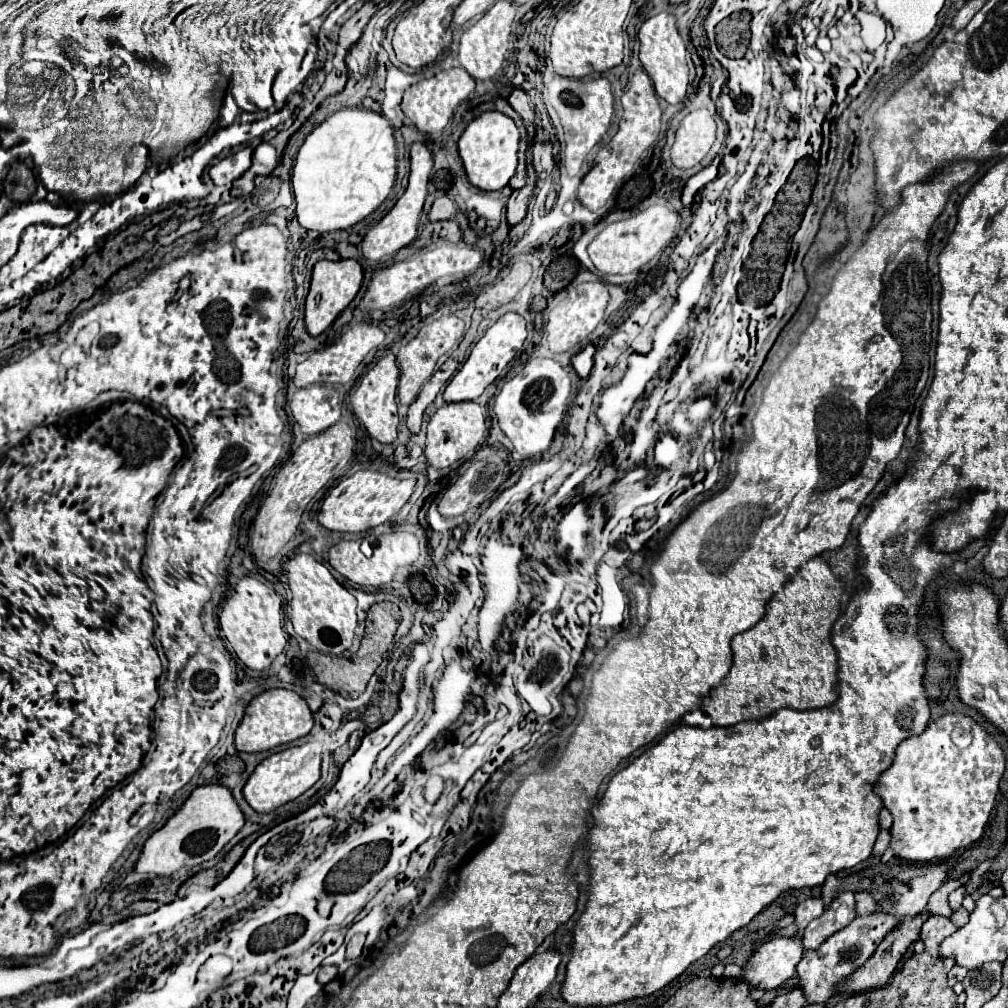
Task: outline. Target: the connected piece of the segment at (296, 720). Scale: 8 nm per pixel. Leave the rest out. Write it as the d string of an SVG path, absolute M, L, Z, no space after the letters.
M274 688L274 690L262 692L248 704L244 720L240 722L234 734L234 742L238 752L264 752L280 744L298 740L306 736L310 730L312 730L312 712L308 704L292 690Z

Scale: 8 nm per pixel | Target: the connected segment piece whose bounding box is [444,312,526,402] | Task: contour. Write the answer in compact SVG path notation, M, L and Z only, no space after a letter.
M508 312L504 314L494 326L486 330L486 334L476 342L472 348L468 360L464 366L458 370L458 374L452 378L452 382L444 390L444 400L446 402L462 402L462 400L476 400L498 376L500 372L508 366L508 362L516 356L516 352L522 348L526 340L526 320L520 314Z

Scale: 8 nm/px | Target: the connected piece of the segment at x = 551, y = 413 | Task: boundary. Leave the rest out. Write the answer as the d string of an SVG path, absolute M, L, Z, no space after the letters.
M534 356L526 362L520 374L508 380L494 396L494 412L502 432L512 440L522 458L532 458L548 450L556 426L562 422L570 404L572 384L566 370L552 358Z

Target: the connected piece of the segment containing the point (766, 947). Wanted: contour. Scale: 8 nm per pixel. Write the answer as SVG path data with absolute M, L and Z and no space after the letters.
M800 938L768 940L742 966L742 980L748 982L750 990L778 988L796 972L802 952Z

